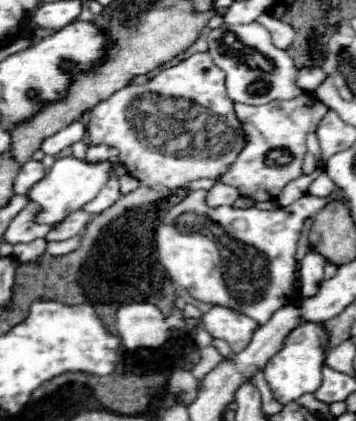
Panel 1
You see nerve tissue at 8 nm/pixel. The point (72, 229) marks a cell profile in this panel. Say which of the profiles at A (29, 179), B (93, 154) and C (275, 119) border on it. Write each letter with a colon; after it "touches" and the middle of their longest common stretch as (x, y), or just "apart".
A: apart
B: apart
C: apart

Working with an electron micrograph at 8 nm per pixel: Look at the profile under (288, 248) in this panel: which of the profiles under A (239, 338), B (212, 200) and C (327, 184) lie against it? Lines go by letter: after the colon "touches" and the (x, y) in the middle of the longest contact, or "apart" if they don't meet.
A: touches (236, 312)
B: touches (215, 207)
C: touches (320, 196)

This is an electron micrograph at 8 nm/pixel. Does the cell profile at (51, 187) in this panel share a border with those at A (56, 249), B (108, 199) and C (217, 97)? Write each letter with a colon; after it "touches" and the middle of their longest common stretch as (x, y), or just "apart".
A: apart
B: touches (99, 191)
C: touches (123, 166)

